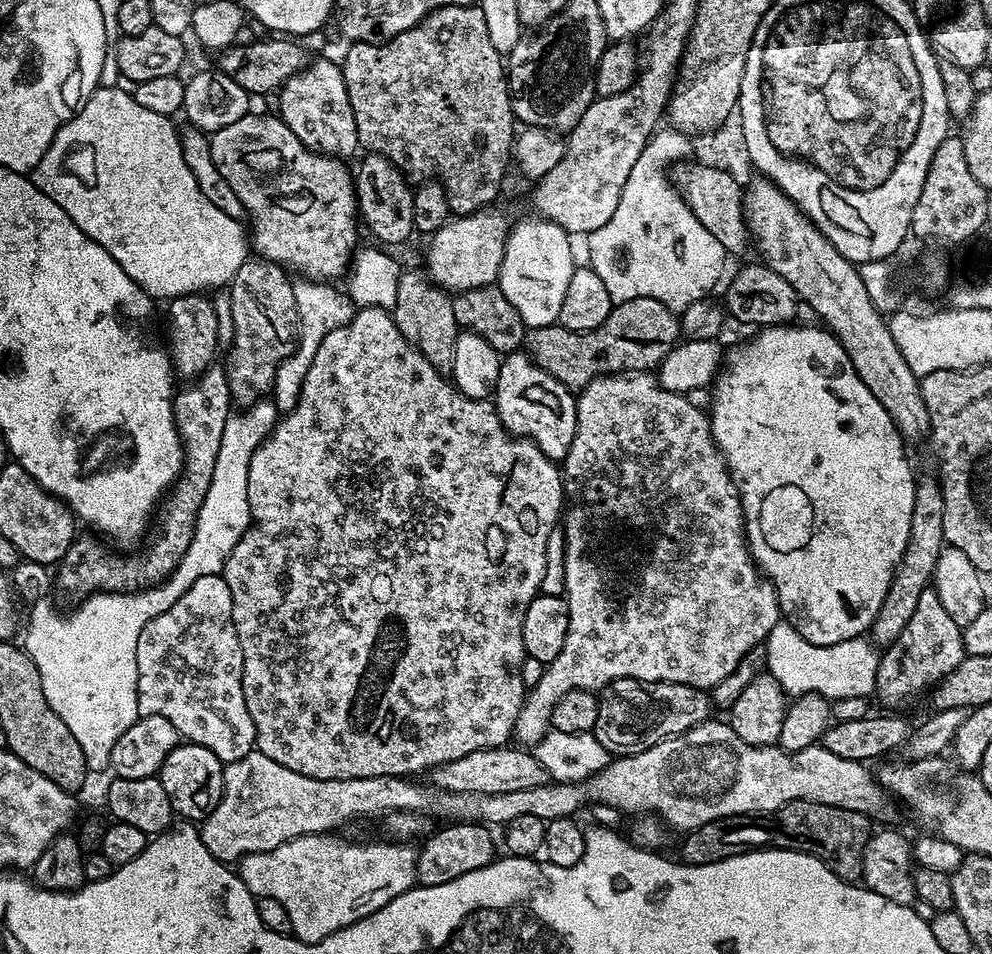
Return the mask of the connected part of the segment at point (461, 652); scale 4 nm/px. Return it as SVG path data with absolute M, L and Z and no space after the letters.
M360 308L353 314L352 321L336 330L331 330L318 346L318 352L309 363L305 380L301 384L297 404L289 412L277 419L272 432L254 450L250 458L250 474L248 475L248 497L250 498L250 514L252 523L242 534L238 546L226 558L223 578L226 586L230 586L232 595L232 617L234 630L238 630L238 646L242 646L242 694L246 698L246 710L250 710L250 718L256 731L256 748L266 754L266 758L274 758L282 766L294 770L298 774L306 774L319 780L345 780L346 778L374 778L375 776L411 777L412 772L424 772L437 768L440 764L454 762L465 754L483 748L503 748L513 739L516 731L516 719L524 705L526 683L520 677L520 667L526 664L524 647L522 646L522 618L526 614L526 606L541 591L546 566L547 538L550 532L558 527L562 509L566 504L564 495L564 477L557 461L546 458L542 450L532 440L522 436L514 436L502 426L500 416L496 413L495 403L491 399L475 400L466 398L466 394L456 391L456 385L445 373L439 372L406 338L402 338L402 330L392 321L391 311L383 308Z

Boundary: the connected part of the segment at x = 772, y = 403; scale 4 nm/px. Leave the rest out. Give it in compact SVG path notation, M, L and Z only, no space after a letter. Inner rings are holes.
M793 322L761 327L753 340L738 345L729 356L727 353L726 367L717 375L711 389L712 437L716 448L724 455L724 463L740 495L748 550L757 568L776 587L783 619L799 636L806 638L806 642L814 646L834 646L843 640L863 637L871 629L878 610L882 610L882 602L890 590L896 569L904 563L904 551L910 538L910 518L914 514L917 477L912 476L912 464L904 453L904 437L896 429L890 414L886 414L882 402L878 402L878 398L866 390L866 382L858 378L844 347L823 327L799 328L798 325Z

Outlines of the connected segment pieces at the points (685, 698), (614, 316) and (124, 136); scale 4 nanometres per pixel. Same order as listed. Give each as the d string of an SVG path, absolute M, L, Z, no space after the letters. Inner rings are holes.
M630 678L611 680L599 693L598 699L600 705L594 733L598 742L613 757L633 756L658 742L669 740L672 736L681 736L686 730L709 719L710 713L713 711L709 693L703 688L691 688L685 684L647 684L641 680L631 680Z
M654 298L622 300L613 307L606 322L602 322L602 326L594 326L594 330L585 332L566 330L559 322L541 328L529 328L524 333L522 348L534 363L542 366L542 370L546 370L546 374L558 378L558 382L562 382L567 388L579 390L599 376L648 372L655 369L664 361L666 354L670 354L670 350L674 350L677 344L681 343L680 324L676 320L679 320L677 313L662 306L662 302Z
M120 86L97 88L94 95L86 102L86 106L79 108L76 115L71 116L56 131L54 142L50 142L46 154L42 154L42 162L38 162L38 166L31 173L31 180L38 186L38 190L42 190L42 194L54 198L54 202L58 202L58 206L62 206L62 210L66 210L66 214L70 214L74 226L78 226L78 230L82 230L82 234L86 234L94 242L98 242L98 246L102 246L102 250L106 250L106 254L110 254L110 258L114 258L114 262L118 262L118 266L122 266L122 270L126 270L126 274L130 274L130 278L134 278L134 282L138 282L138 286L142 286L142 290L147 296L152 297L153 301L167 302L179 296L207 293L209 291L207 288L216 288L219 284L227 285L250 258L250 236L245 225L241 221L230 218L230 214L222 214L222 210L218 210L218 206L210 203L206 194L202 194L202 190L198 190L198 182L194 178L190 166L186 166L180 132L172 125L173 117L154 114L154 110L145 110L132 97L131 91L123 92L122 89L123 87Z

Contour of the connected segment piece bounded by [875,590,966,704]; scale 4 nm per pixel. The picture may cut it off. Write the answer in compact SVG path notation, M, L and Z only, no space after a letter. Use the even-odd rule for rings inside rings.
M934 590L924 591L918 598L914 614L906 622L906 628L898 634L893 644L883 649L876 671L875 695L881 696L888 704L900 704L919 692L927 693L936 681L950 674L954 666L961 664L965 655L963 631L954 622L954 618L946 614L938 594Z

